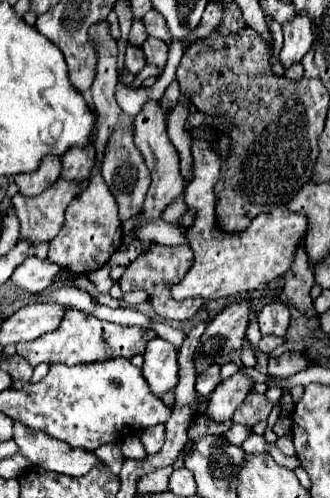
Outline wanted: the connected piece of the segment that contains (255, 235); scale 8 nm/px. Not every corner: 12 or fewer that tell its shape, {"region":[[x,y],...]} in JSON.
{"region":[[194,138],[194,266],[176,300],[242,296],[286,274],[308,234],[280,206],[216,226],[220,156]]}

